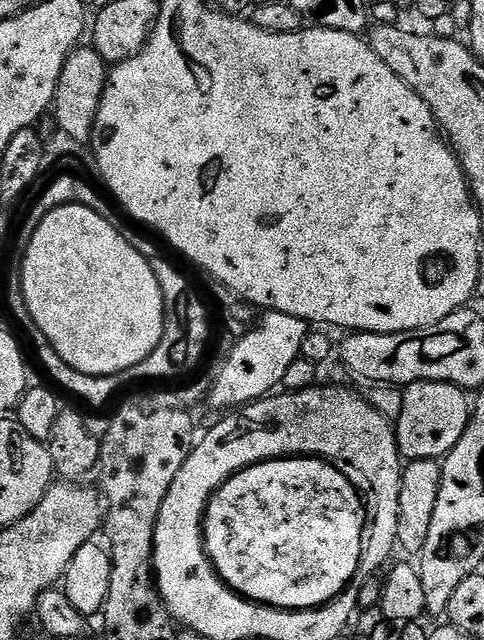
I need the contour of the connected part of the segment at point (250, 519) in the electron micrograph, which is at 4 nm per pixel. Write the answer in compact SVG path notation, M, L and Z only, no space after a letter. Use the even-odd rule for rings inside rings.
M282 448L282 452L266 452L266 456L254 456L254 460L246 460L246 464L238 464L238 468L230 468L210 492L206 492L206 500L202 504L202 516L198 516L198 544L202 544L202 560L206 560L206 568L214 575L214 580L234 596L234 600L242 600L242 604L250 604L250 608L258 608L262 612L282 612L282 616L306 616L306 612L326 612L330 604L338 604L342 596L354 592L361 597L366 579L371 569L363 566L360 556L366 556L366 543L370 531L374 528L378 517L378 496L370 486L376 486L372 474L349 476L340 468L340 456L326 454L321 449Z

